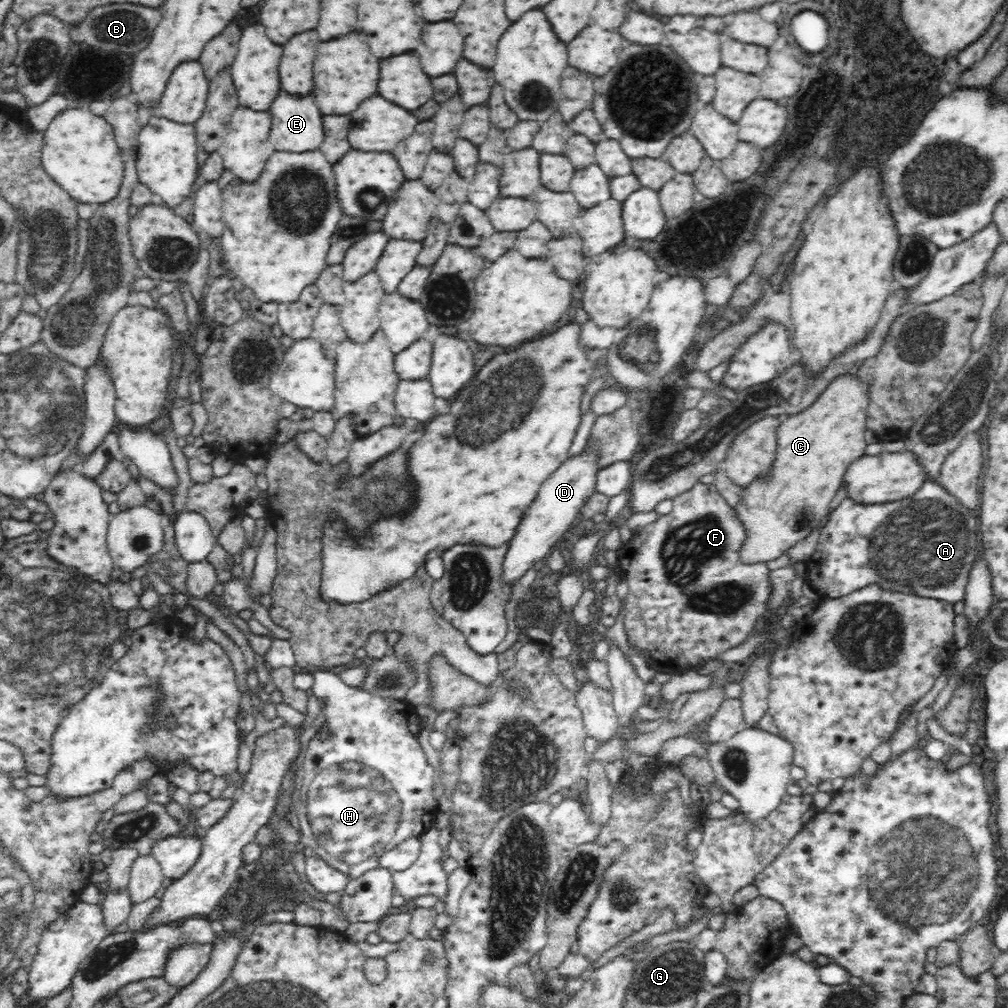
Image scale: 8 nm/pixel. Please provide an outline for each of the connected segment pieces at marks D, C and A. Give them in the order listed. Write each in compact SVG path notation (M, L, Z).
M594 452L570 458L542 483L537 498L525 511L521 524L518 524L509 541L502 574L507 585L514 586L537 562L544 560L552 549L557 548L562 534L574 525L576 521L572 518L578 516L580 508L585 507L587 500L595 493L596 460Z
M844 375L835 378L818 400L795 415L784 417L776 432L774 462L766 475L758 476L753 483L744 487L734 511L744 525L746 538L740 546L740 561L747 566L768 564L778 560L800 540L804 540L820 521L827 516L830 502L836 496L850 463L864 456L866 440L866 408L869 404L868 385L858 376Z
M926 480L922 486L908 498L887 502L884 504L860 504L854 503L852 499L845 499L836 509L831 512L826 525L819 529L820 537L816 545L815 552L804 564L806 566L806 575L811 588L825 598L841 598L852 592L860 590L860 588L868 587L869 585L878 585L890 591L900 592L908 595L922 596L923 598L934 598L936 600L944 600L949 603L962 601L965 596L965 588L969 582L969 575L973 568L974 562L979 556L981 548L980 533L978 532L978 520L972 516L971 509L963 506L957 498L954 498L939 482Z

